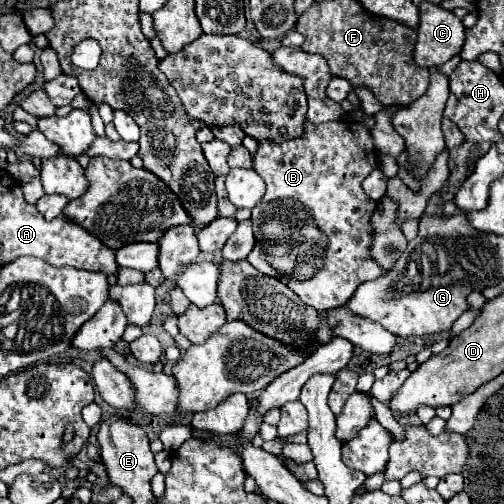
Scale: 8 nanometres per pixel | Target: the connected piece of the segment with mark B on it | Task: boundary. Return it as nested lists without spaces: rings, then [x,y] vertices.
[[[328,121],[328,123],[320,123],[320,125],[312,125],[306,123],[304,125],[306,133],[304,137],[300,137],[300,141],[284,141],[284,143],[260,143],[256,155],[254,155],[254,171],[266,181],[266,195],[262,197],[260,205],[256,205],[256,209],[252,209],[252,225],[254,225],[254,237],[256,237],[256,245],[252,249],[252,253],[248,255],[248,261],[260,271],[266,273],[270,277],[276,277],[278,281],[282,281],[284,285],[288,285],[300,299],[302,303],[314,307],[316,311],[328,311],[328,309],[336,309],[342,307],[356,291],[356,287],[362,281],[368,279],[376,279],[380,277],[382,269],[380,265],[372,259],[370,249],[372,249],[372,213],[374,213],[374,203],[368,199],[368,195],[362,191],[362,181],[364,177],[368,177],[368,173],[372,173],[372,169],[378,167],[378,153],[374,147],[374,139],[370,129],[362,123],[362,121]]]

